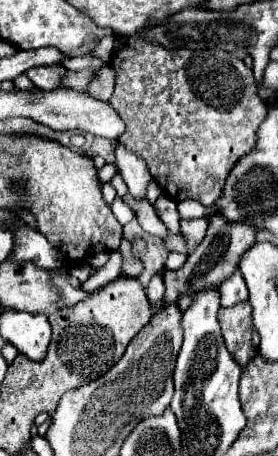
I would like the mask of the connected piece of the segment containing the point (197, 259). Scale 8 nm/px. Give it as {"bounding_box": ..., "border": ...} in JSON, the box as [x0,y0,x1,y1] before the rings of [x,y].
{"bounding_box":[163,215,257,305],"border":[[[215,215],[209,219],[209,229],[205,239],[199,243],[199,247],[187,257],[185,265],[177,271],[165,271],[163,281],[165,281],[165,305],[177,303],[181,293],[193,293],[193,289],[205,289],[205,285],[221,285],[235,269],[241,253],[249,245],[253,245],[257,235],[257,229],[245,223],[231,223],[221,215]]]}

